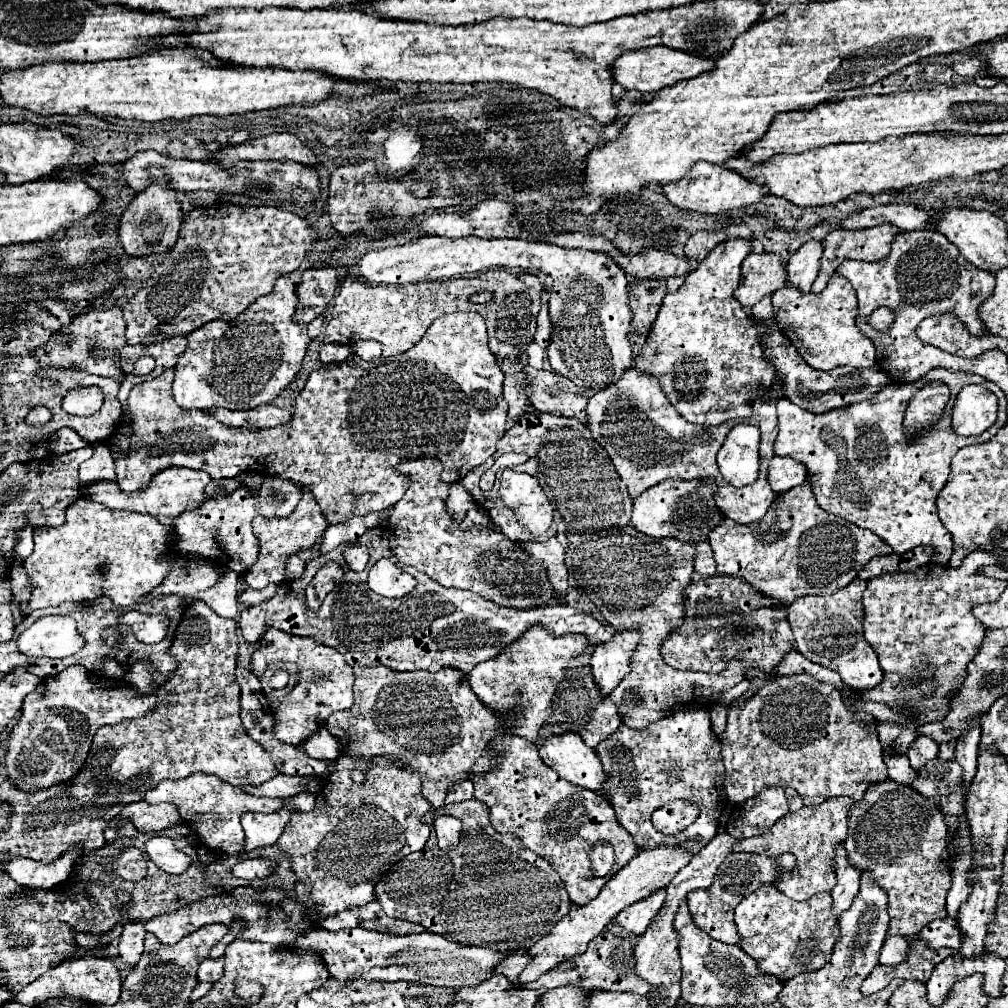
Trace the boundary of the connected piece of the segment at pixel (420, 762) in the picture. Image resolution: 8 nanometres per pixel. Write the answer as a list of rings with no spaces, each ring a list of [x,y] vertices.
[[[371,666],[353,668],[354,672],[354,704],[350,710],[334,712],[326,720],[326,728],[330,734],[340,738],[344,754],[352,754],[358,758],[374,758],[374,756],[390,756],[398,762],[420,768],[424,774],[422,792],[432,808],[442,808],[444,798],[450,790],[450,786],[456,786],[462,780],[470,780],[470,770],[482,754],[490,752],[494,760],[498,760],[498,754],[490,748],[496,736],[502,734],[502,726],[508,722],[510,728],[520,726],[524,718],[524,710],[516,706],[508,712],[508,718],[498,714],[496,710],[490,710],[484,702],[478,700],[478,696],[472,692],[468,678],[464,672],[458,672],[454,668],[442,668],[440,672],[392,672],[386,666]]]

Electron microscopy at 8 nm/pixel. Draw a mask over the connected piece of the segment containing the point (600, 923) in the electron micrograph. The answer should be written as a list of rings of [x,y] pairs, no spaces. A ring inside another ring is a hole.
[[[656,846],[654,850],[640,850],[618,874],[614,874],[614,878],[610,878],[610,882],[606,882],[606,886],[600,890],[600,894],[594,900],[590,900],[586,906],[572,906],[568,916],[564,916],[550,930],[550,934],[546,934],[534,946],[528,948],[532,954],[532,962],[518,976],[520,982],[532,982],[540,974],[544,974],[550,968],[554,968],[556,964],[564,962],[566,958],[586,952],[588,942],[594,936],[598,936],[620,910],[646,898],[654,890],[668,886],[668,882],[676,876],[678,870],[682,870],[690,862],[690,858],[692,858],[692,854],[686,854],[686,850],[682,850],[682,846]]]

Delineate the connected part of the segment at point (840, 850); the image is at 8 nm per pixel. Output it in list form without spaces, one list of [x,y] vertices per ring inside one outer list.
[[[844,844],[836,848],[836,858],[834,858],[834,868],[838,876],[838,884],[832,890],[832,914],[838,918],[844,910],[848,910],[858,894],[860,888],[860,870],[848,864],[846,860],[846,850]]]

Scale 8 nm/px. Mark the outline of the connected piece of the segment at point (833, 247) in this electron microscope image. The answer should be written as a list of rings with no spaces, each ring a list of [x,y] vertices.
[[[880,224],[880,226],[874,226],[874,228],[866,228],[866,230],[844,230],[844,228],[838,228],[834,232],[830,232],[822,244],[824,244],[824,252],[822,252],[822,260],[820,260],[820,272],[818,272],[818,278],[814,280],[812,284],[812,292],[822,292],[824,286],[828,284],[830,276],[834,274],[834,270],[840,266],[842,260],[846,258],[854,258],[854,260],[866,260],[866,262],[876,262],[880,258],[884,258],[888,252],[890,252],[890,244],[894,240],[894,236],[898,234],[900,230],[892,224]]]

